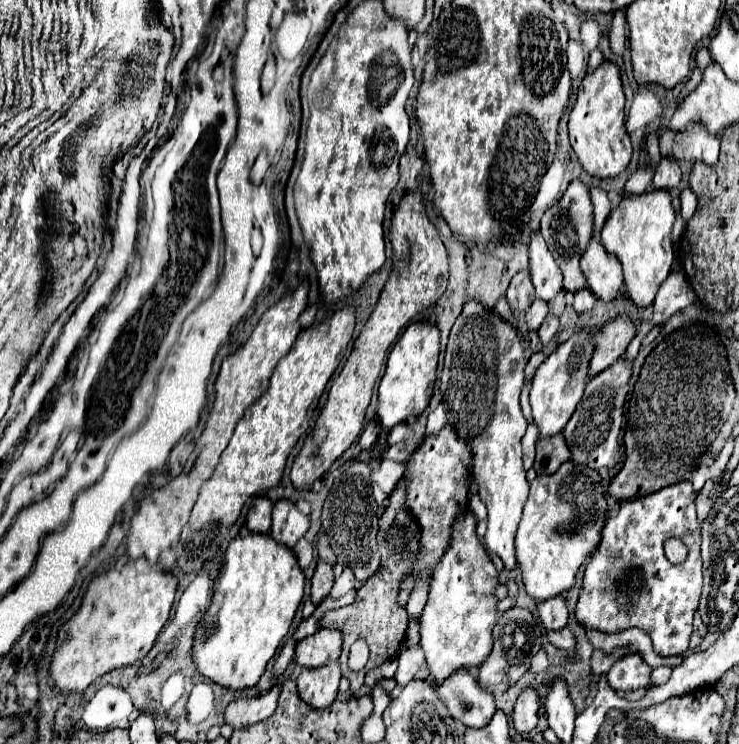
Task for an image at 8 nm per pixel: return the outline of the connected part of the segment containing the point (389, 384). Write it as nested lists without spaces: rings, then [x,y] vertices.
[[[411,323],[399,341],[393,345],[387,369],[379,385],[379,405],[377,417],[379,423],[387,429],[397,423],[407,421],[409,417],[417,417],[429,405],[433,385],[437,379],[437,359],[439,359],[439,329],[433,323]]]

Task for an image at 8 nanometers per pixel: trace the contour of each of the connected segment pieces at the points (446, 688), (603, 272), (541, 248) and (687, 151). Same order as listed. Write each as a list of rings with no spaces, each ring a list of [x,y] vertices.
[[[459,669],[435,687],[439,699],[445,703],[449,715],[465,727],[485,727],[495,713],[493,693],[479,687],[469,671]]]
[[[593,237],[581,257],[581,271],[587,277],[587,287],[601,299],[609,301],[623,289],[623,269],[617,257],[605,251],[599,237]]]
[[[533,231],[529,239],[529,271],[537,297],[551,303],[563,289],[563,273],[547,249],[547,243],[541,239],[539,231]]]
[[[687,127],[675,137],[675,160],[701,161],[708,165],[714,165],[718,161],[720,152],[721,134],[709,135],[701,127]]]

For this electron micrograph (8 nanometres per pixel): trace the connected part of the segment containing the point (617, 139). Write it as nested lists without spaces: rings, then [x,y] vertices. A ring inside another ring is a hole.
[[[603,61],[593,73],[587,73],[579,85],[577,101],[569,115],[569,139],[583,169],[595,177],[615,177],[627,169],[631,159],[631,139],[625,131],[625,95],[619,67]]]

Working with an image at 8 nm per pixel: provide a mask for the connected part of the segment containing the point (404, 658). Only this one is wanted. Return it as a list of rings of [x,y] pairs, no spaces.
[[[419,647],[403,649],[399,653],[399,669],[395,673],[397,683],[399,685],[407,685],[415,677],[415,673],[419,669],[423,669],[423,667],[427,667],[427,663],[425,663],[425,653]]]

